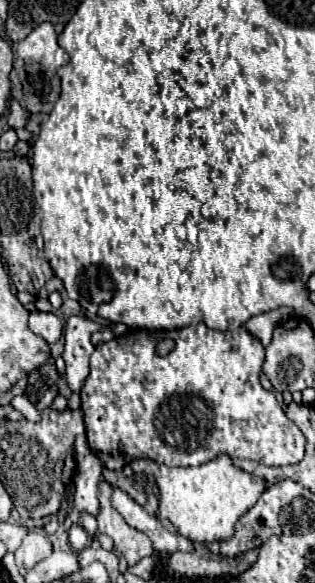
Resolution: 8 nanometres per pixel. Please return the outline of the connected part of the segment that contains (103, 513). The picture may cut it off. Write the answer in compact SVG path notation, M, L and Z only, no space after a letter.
M107 481L99 483L99 515L97 515L97 529L103 535L109 535L115 543L115 553L125 557L129 565L135 565L143 557L153 555L153 545L145 533L131 529L125 519L113 509L111 505L111 493L113 487Z

